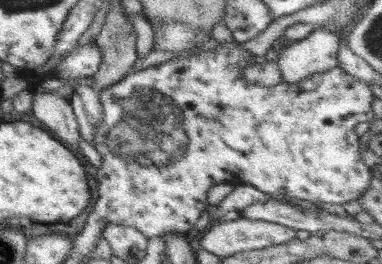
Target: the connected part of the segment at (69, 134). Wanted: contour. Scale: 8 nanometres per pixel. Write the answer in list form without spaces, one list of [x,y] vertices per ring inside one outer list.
[[[37,92],[31,114],[63,144],[79,147],[80,130],[70,102],[58,92]]]

